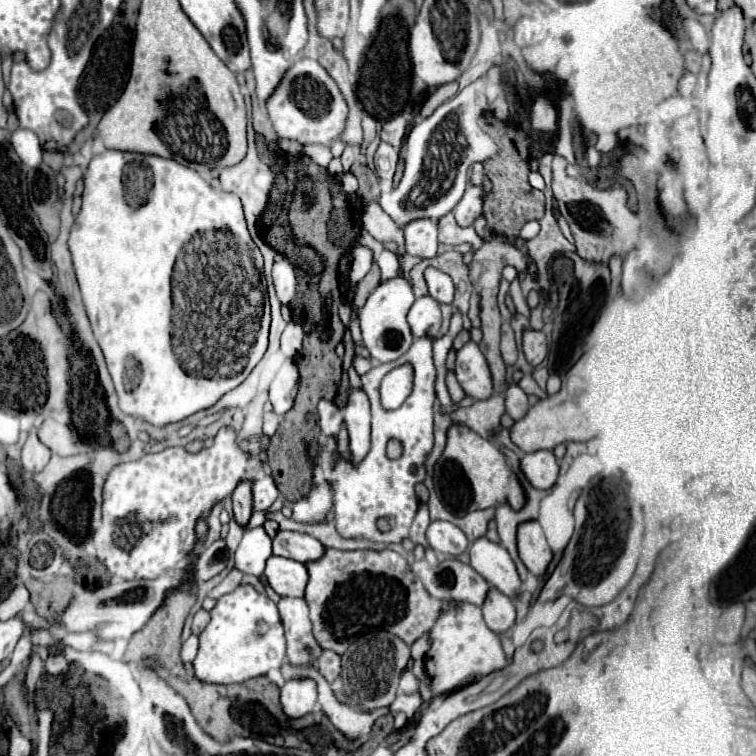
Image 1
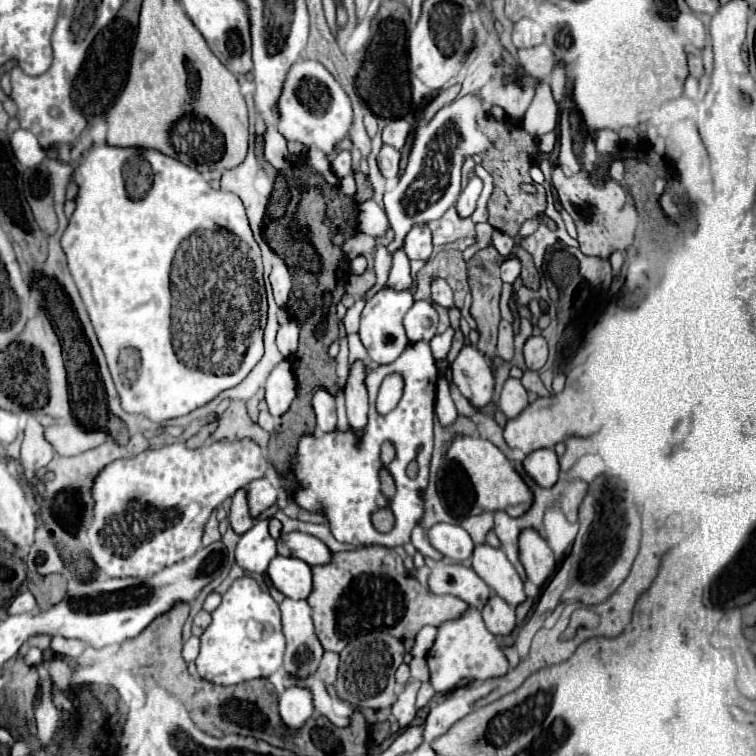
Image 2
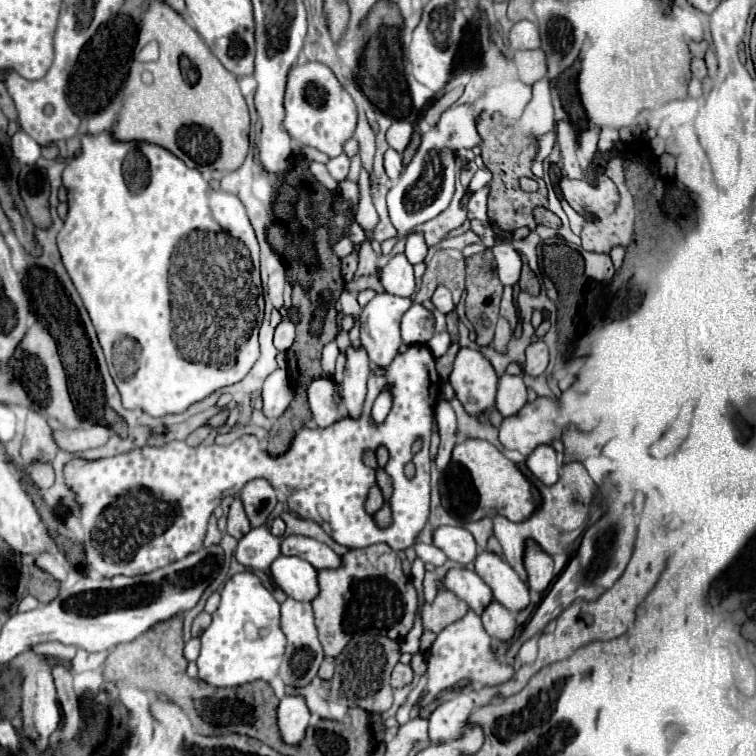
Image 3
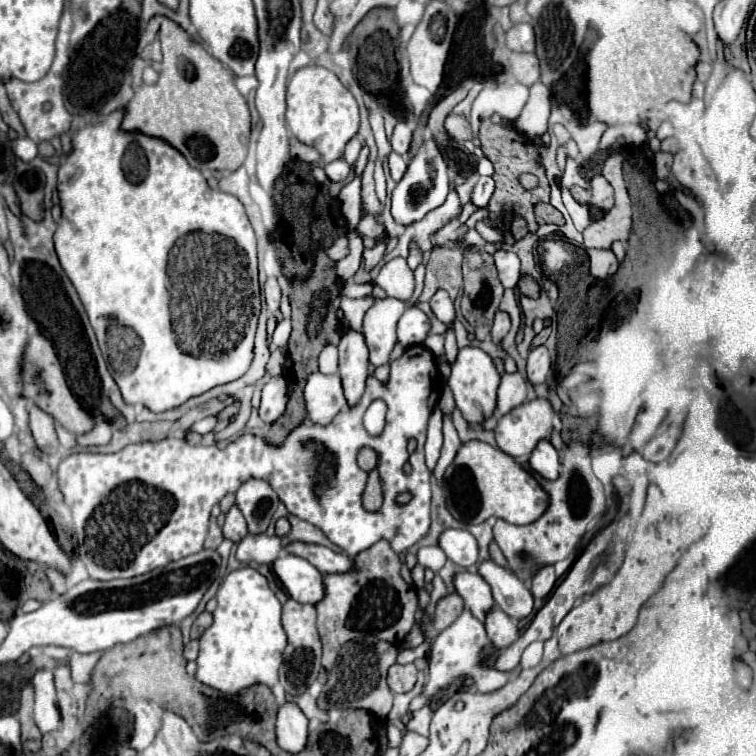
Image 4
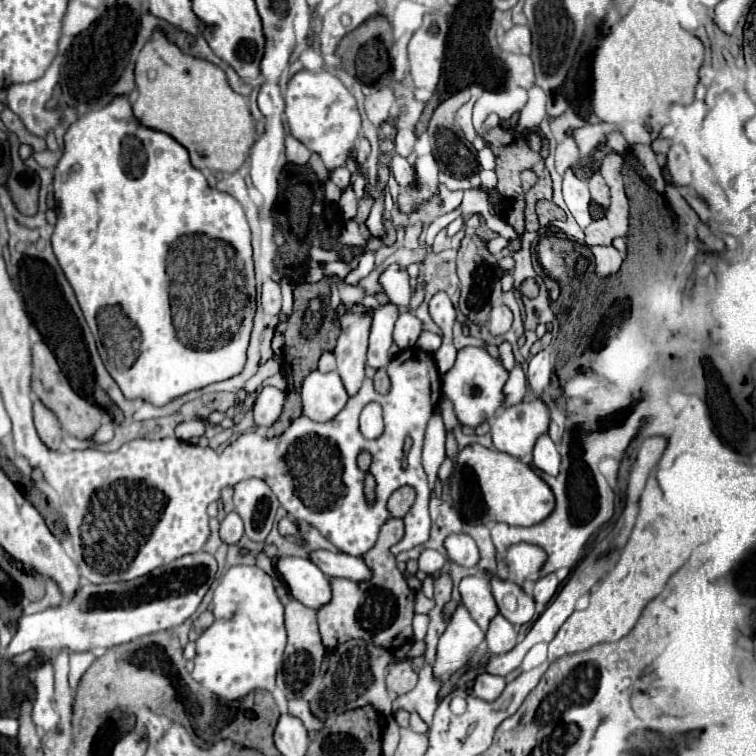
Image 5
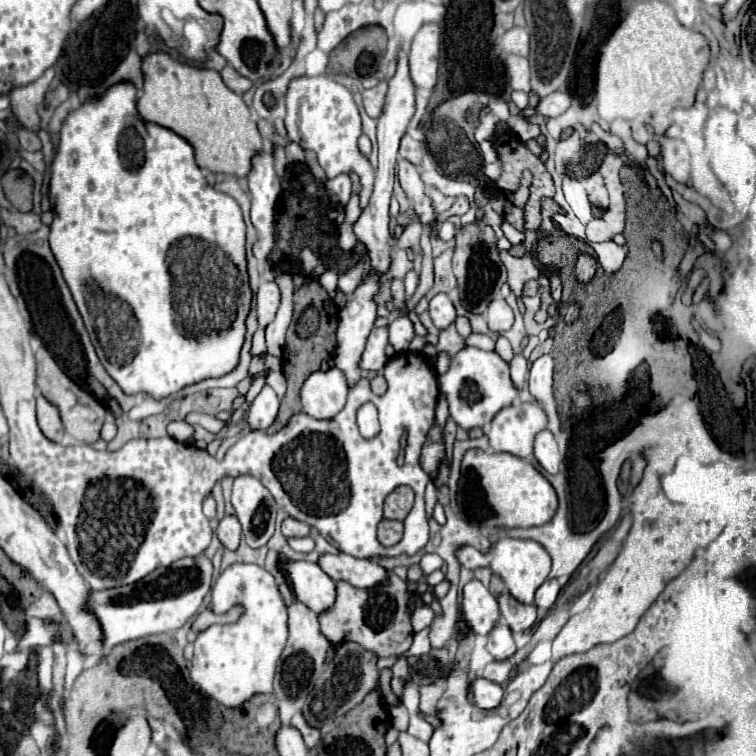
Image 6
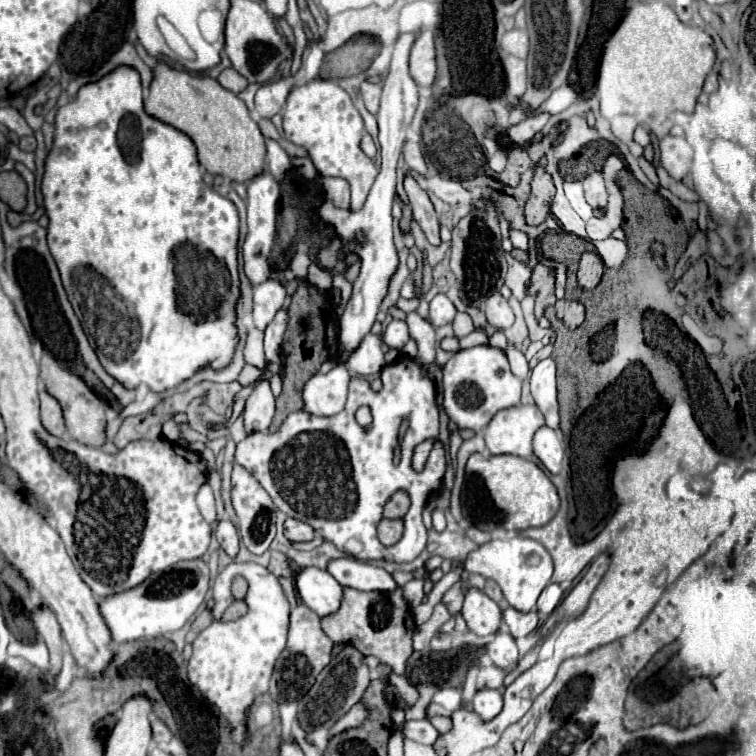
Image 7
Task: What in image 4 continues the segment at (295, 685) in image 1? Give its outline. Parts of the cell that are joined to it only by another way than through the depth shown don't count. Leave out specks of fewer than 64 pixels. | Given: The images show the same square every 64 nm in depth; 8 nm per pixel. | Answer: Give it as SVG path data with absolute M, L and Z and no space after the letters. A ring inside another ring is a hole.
M284 704L278 710L276 720L276 742L282 750L298 754L308 742L308 720L296 704Z

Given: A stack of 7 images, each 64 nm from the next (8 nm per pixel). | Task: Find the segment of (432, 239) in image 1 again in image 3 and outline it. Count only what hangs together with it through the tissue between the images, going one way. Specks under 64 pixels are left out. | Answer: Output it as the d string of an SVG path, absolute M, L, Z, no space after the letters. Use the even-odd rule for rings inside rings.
M418 232L410 234L408 240L406 240L406 252L404 252L406 258L408 258L408 262L410 262L410 264L422 262L422 260L426 258L426 252L428 252L428 246L424 244L422 234L418 234Z

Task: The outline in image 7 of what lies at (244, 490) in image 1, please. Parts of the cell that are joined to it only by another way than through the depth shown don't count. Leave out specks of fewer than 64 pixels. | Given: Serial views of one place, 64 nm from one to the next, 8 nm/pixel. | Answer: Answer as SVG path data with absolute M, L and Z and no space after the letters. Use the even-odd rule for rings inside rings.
M220 520L218 522L218 528L216 528L216 538L220 542L220 548L230 556L234 558L238 554L238 534L236 534L236 528L232 526L230 520Z

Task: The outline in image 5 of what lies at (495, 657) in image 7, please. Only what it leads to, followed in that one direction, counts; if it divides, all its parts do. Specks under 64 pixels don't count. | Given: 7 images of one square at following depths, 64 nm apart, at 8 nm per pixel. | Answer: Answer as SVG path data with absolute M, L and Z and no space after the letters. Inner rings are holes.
M498 614L490 622L490 628L486 632L486 642L488 642L488 650L492 654L496 654L496 656L506 654L516 646L516 628L502 614Z

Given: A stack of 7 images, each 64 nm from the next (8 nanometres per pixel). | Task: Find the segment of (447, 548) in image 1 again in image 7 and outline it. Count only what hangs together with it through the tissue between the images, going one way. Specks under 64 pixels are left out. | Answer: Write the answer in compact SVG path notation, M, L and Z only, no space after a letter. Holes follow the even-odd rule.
M512 536L512 538L494 538L486 544L480 544L476 550L472 550L466 556L464 568L470 574L480 574L484 578L494 580L504 594L504 602L506 606L518 610L518 612L532 612L536 608L536 600L542 594L542 590L550 584L554 566L552 566L552 558L548 554L548 550L526 536Z

